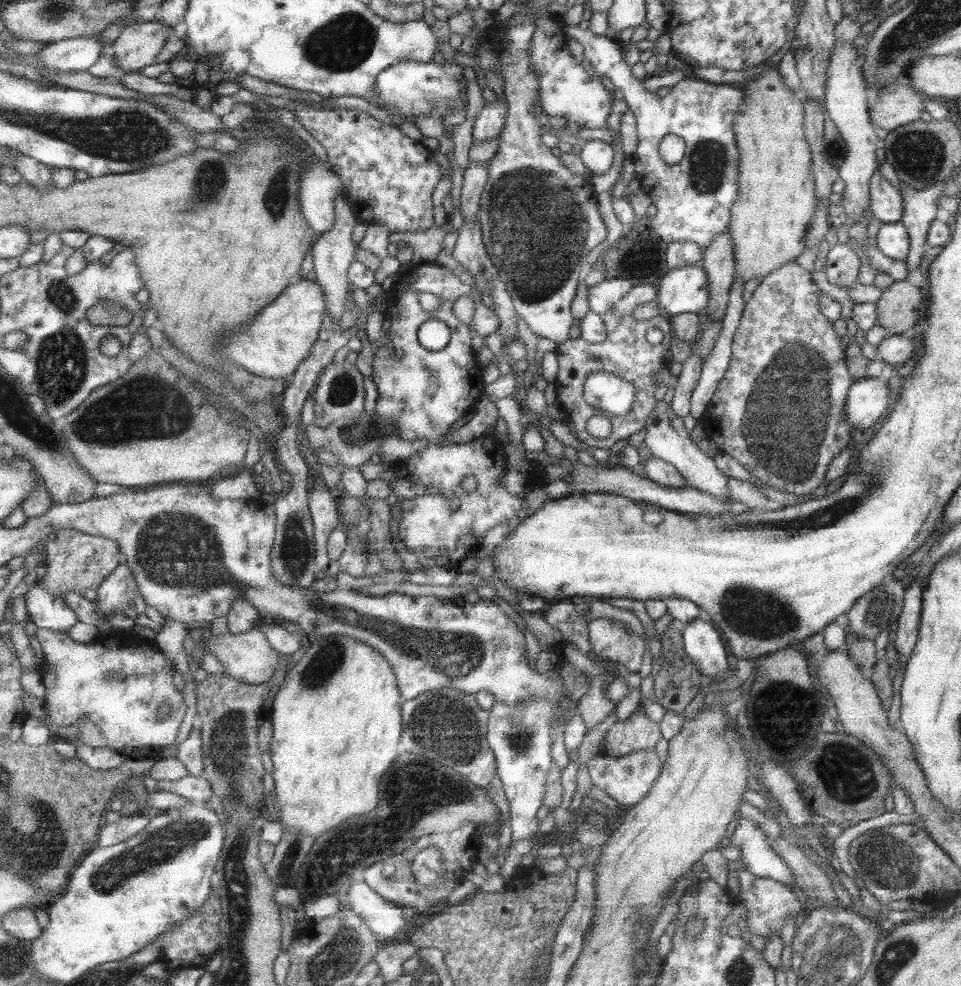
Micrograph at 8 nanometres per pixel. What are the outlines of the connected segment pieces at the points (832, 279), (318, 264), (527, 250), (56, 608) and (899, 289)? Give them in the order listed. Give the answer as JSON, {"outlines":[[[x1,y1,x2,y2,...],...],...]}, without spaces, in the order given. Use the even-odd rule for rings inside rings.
{"outlines":[[[835,244,829,249,822,270,827,282,835,287,849,288,856,284,860,261,857,254,847,244]],[[337,195,337,198,335,198,335,226,318,235,318,239,311,250,315,282,323,288,328,304,328,314,336,319,338,325,345,312,345,302,350,299,350,290,353,288,349,283,349,268,356,261,355,254,358,250,358,246,353,242,355,222,357,222,357,216,353,213,353,208,349,205,345,195]],[[532,22,514,24,508,28,502,42,504,52,500,52,498,58,505,79,502,93,506,102,506,115,498,134,495,154,486,162,487,176,480,194,477,220,487,257,508,290,516,315,538,339,546,338,559,345,569,339,567,332,573,324,570,304,581,276,581,262,590,260,589,250,593,252,595,246,603,243,607,232,599,216,590,177,581,178,565,168,539,139,541,135,538,128,543,126,535,121,533,115,533,110,540,109,536,95,537,83,528,64,528,46,533,27]],[[40,580,24,595,27,614,38,629,49,629,67,633,79,622,76,610,65,599,46,592]],[[903,280,883,289,874,305,874,324,881,326,886,336,904,334,919,318,923,298,919,287]]]}

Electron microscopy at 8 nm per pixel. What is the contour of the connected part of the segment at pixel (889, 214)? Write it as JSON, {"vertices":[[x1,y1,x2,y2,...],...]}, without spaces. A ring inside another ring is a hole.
{"vertices":[[875,170,868,182,869,211,872,218,883,223,897,223,901,219,901,194]]}

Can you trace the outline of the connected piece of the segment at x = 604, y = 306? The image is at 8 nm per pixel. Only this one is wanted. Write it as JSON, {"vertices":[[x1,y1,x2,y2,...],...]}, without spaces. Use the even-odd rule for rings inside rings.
{"vertices":[[603,280,587,290,588,310,604,314,632,288,629,280]]}

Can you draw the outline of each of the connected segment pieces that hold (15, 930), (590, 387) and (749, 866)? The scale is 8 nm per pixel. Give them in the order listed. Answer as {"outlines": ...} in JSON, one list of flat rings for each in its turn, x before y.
{"outlines":[[[35,906,33,908,15,909,9,911,2,918,1,927,11,936,20,938,22,941,31,943,42,936,44,929,39,926,37,916,35,916]],[[590,372,582,384,582,399,609,416,627,414,635,395,636,386,608,372]],[[739,820,737,826,735,826,735,830,731,834,729,842,731,842,731,848,737,847,739,849,742,869,746,870,749,874,757,876,757,878,768,878,775,882,780,882,786,887,789,887,789,884,794,882,790,868,778,854,775,854,765,833,759,830,753,822]]]}

